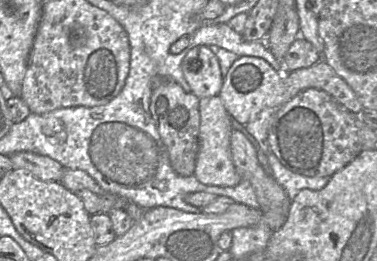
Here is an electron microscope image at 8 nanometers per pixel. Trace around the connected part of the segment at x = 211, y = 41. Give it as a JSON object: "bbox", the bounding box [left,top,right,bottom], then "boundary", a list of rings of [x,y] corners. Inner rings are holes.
{"bbox":[183,23,292,73],"boundary":[[[226,23],[202,24],[189,39],[190,42],[183,51],[189,51],[198,45],[216,46],[235,53],[239,57],[261,58],[282,73],[292,72],[283,68],[282,63],[274,57],[264,41],[247,42],[243,39],[242,34],[235,32]]]}

